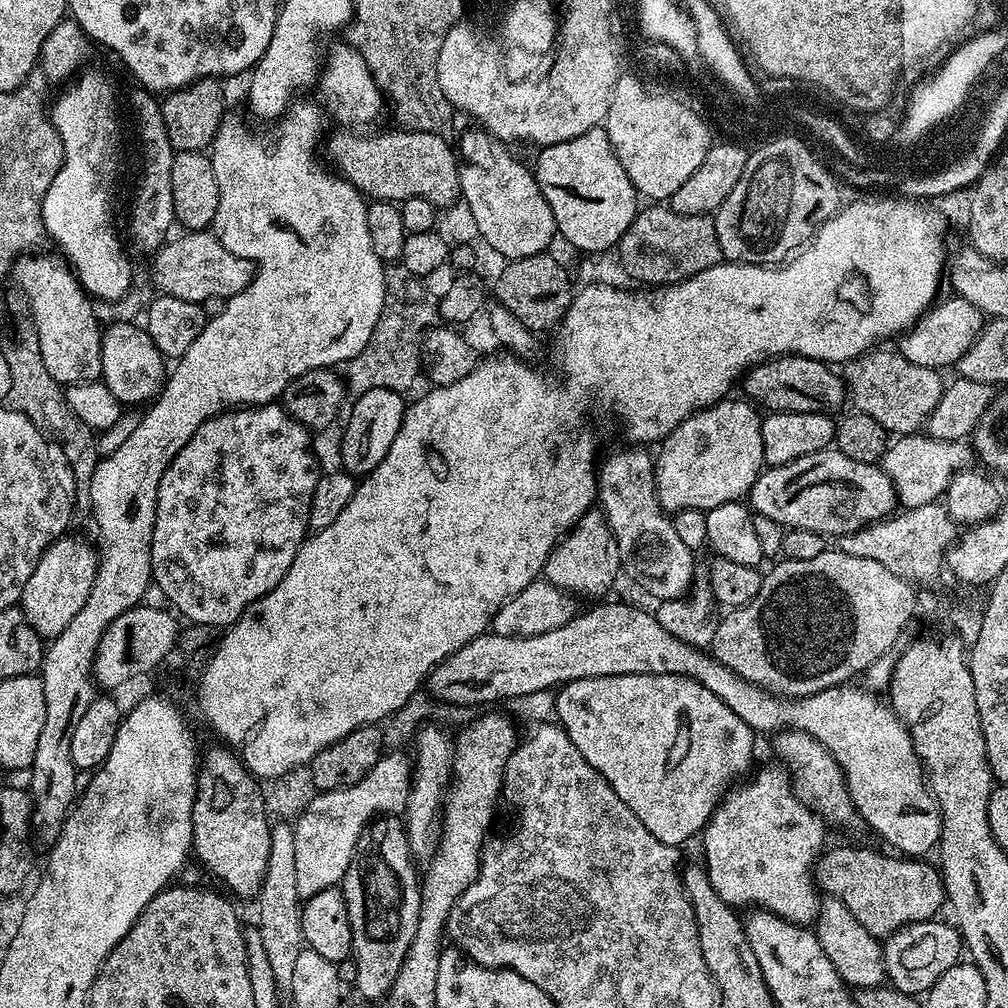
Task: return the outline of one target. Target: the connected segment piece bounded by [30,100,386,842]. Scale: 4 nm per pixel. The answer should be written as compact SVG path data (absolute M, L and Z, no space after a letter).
M308 100L302 101L301 104L299 102L293 103L288 111L280 117L278 123L265 127L268 128L265 132L248 132L247 126L238 117L232 116L232 114L225 115L224 121L220 124L220 129L216 131L216 137L211 142L210 159L212 161L212 169L214 170L214 178L218 178L218 210L214 214L211 227L215 231L218 242L222 242L222 246L226 246L226 250L230 250L230 254L234 254L238 258L244 258L252 263L254 266L252 283L247 284L238 294L225 299L222 314L211 317L205 323L202 334L198 334L198 338L194 338L194 343L190 345L190 350L186 350L186 354L178 357L175 363L173 363L176 364L173 368L171 365L170 371L167 373L164 381L164 389L162 389L155 400L147 405L146 411L148 413L143 413L140 416L138 426L134 426L134 431L130 434L130 438L126 438L125 444L118 446L118 450L114 450L114 454L97 459L96 461L94 478L90 478L90 502L92 503L90 515L96 519L96 532L100 535L94 586L90 590L90 598L86 598L86 606L82 606L82 610L78 610L78 614L74 614L74 619L70 621L70 626L66 626L66 630L62 630L62 634L51 637L50 643L47 645L44 653L44 663L38 673L44 687L44 693L46 694L46 722L42 726L42 734L38 737L38 750L34 750L34 762L30 769L30 775L32 775L30 795L34 809L35 827L39 831L40 828L44 831L44 836L48 839L48 842L55 841L60 827L64 825L64 819L72 811L78 799L78 788L76 792L78 769L74 766L74 758L70 758L70 742L74 738L74 730L78 726L78 718L82 718L82 714L86 714L90 702L95 700L98 695L98 688L94 683L94 665L96 662L96 651L100 649L102 634L107 630L108 624L114 622L114 618L118 618L122 614L129 612L131 608L137 607L143 601L140 599L147 594L148 587L151 589L154 584L150 550L152 549L152 535L154 534L154 522L156 521L158 486L162 482L162 474L170 466L170 462L174 462L178 450L182 450L182 446L186 446L186 442L190 442L190 438L194 438L198 426L202 426L210 418L219 416L222 412L231 412L238 408L255 408L258 404L271 404L279 401L284 395L284 391L290 386L290 382L294 382L294 378L302 378L302 374L306 374L310 370L318 370L319 368L335 369L337 367L336 364L340 364L340 366L347 365L348 361L353 360L363 350L363 347L366 346L370 340L370 336L374 333L375 326L378 324L379 315L382 314L386 281L386 269L384 270L384 268L386 268L386 264L385 261L378 258L378 254L374 254L374 246L370 246L370 228L366 226L368 204L365 197L351 182L345 180L343 176L337 174L335 171L329 170L323 163L320 165L316 161L316 139L320 136L320 132L316 127L320 124L320 112L322 116L321 105L319 103L316 104L311 104Z

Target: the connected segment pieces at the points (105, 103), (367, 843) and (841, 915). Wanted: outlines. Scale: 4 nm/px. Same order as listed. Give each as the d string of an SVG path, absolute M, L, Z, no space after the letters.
M79 75L68 92L60 100L51 101L50 119L60 134L64 161L60 172L54 174L52 188L46 190L42 209L42 228L52 235L52 240L60 244L59 255L74 269L85 292L97 301L120 300L124 291L132 284L132 264L124 260L124 248L116 244L116 232L108 228L108 195L116 184L116 96L108 92L108 82L102 76Z
M385 814L373 819L361 831L358 842L354 846L352 861L342 881L352 935L351 959L356 962L354 987L369 1002L382 1000L384 995L392 989L394 980L398 978L398 972L402 970L404 959L408 957L410 942L414 942L414 930L418 930L422 880L418 872L416 876L416 868L412 863L414 863L414 857L408 845L408 835L404 829L403 819L392 814Z
M828 898L821 903L820 914L815 921L814 931L822 950L826 950L826 958L830 958L830 962L834 962L834 970L838 970L838 974L844 979L845 985L856 990L863 990L879 988L885 983L884 949L881 941L872 936L870 930L866 930L866 926L862 926L862 922L858 922L858 918L854 918L854 914L850 914L850 910L846 910L846 906L842 906L840 900Z

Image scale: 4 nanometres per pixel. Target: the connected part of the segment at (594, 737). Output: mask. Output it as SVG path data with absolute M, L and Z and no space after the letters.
M630 674L575 680L555 693L554 716L570 742L578 746L582 758L586 758L586 762L610 782L614 794L638 814L638 822L642 822L658 842L666 842L673 850L703 829L733 781L749 775L756 756L757 733L746 726L722 698L710 694L706 686L688 676Z

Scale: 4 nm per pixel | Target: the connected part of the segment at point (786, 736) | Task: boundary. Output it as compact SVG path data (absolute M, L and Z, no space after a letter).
M789 728L782 732L775 733L772 748L776 751L775 759L783 762L790 769L796 795L804 801L807 806L813 809L817 815L820 816L825 823L829 825L836 824L838 826L846 826L853 819L856 818L853 800L850 798L848 782L844 776L841 767L834 759L833 755L820 742L818 742L812 735L800 732L796 728Z

